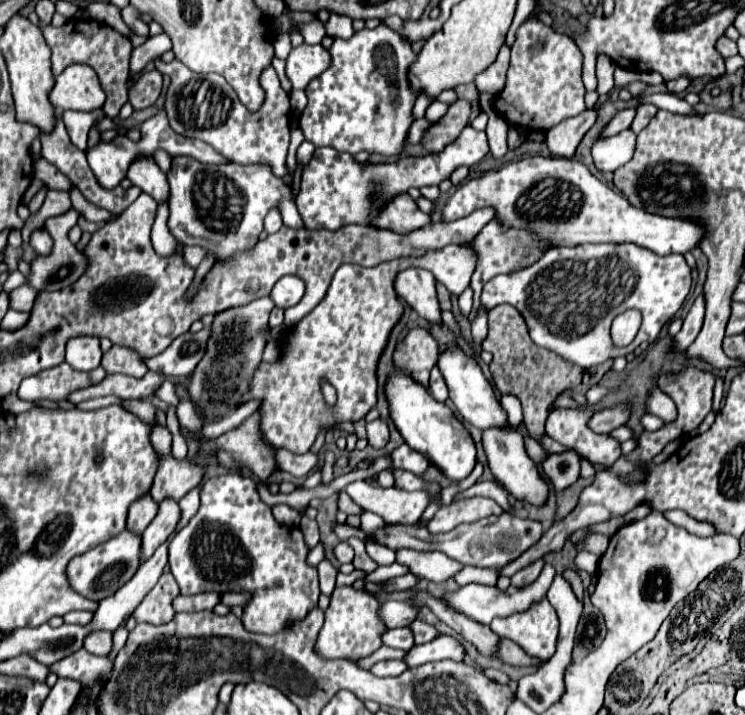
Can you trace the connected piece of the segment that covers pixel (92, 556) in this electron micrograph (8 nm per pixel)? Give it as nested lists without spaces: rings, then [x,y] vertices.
[[[125,528],[111,540],[95,546],[93,550],[89,550],[81,556],[75,556],[67,566],[67,576],[69,576],[71,588],[75,588],[75,592],[83,594],[89,600],[99,602],[101,598],[115,594],[115,590],[119,586],[123,586],[127,580],[131,580],[133,574],[139,570],[139,566],[141,566],[141,534]]]

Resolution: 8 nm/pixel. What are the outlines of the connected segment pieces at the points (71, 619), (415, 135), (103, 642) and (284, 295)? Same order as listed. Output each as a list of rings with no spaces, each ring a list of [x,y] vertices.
[[[67,612],[67,614],[63,614],[65,624],[87,624],[91,618],[93,618],[93,614],[87,614],[87,612]]]
[[[427,118],[415,120],[413,126],[411,126],[411,130],[409,130],[409,144],[419,144],[421,138],[423,138],[423,134],[425,134],[425,130],[427,130],[431,124],[433,124],[433,122],[429,122]]]
[[[93,632],[85,638],[83,646],[95,656],[107,656],[113,650],[113,632]]]
[[[283,276],[273,292],[271,292],[271,300],[275,302],[275,306],[279,308],[289,308],[289,306],[295,306],[305,294],[305,282],[297,276]]]

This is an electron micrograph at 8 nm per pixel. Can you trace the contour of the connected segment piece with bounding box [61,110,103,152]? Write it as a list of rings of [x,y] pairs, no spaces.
[[[95,110],[95,112],[63,112],[61,118],[63,118],[63,124],[69,132],[69,138],[71,142],[79,148],[79,150],[87,150],[87,134],[89,134],[89,128],[93,126],[93,122],[103,116],[101,110]]]

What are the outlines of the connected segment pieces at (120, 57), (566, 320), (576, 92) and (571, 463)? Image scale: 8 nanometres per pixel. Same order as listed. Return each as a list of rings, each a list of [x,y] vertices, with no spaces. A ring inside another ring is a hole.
[[[71,18],[67,24],[63,24],[59,28],[45,26],[43,38],[45,38],[47,46],[51,48],[53,74],[59,76],[59,72],[65,70],[69,64],[91,66],[97,72],[103,90],[107,92],[107,102],[103,106],[103,112],[109,118],[117,118],[123,104],[127,102],[127,92],[129,92],[127,82],[129,82],[129,56],[131,56],[131,50],[133,50],[131,42],[103,22],[77,20],[77,18]]]
[[[587,244],[587,246],[575,246],[575,248],[567,248],[567,246],[555,248],[551,252],[545,252],[543,258],[539,258],[535,264],[523,270],[515,270],[515,272],[499,274],[491,278],[483,286],[481,306],[485,310],[491,310],[499,304],[515,306],[519,314],[523,316],[523,320],[527,322],[529,334],[537,346],[553,350],[561,354],[563,358],[579,364],[583,370],[587,370],[589,366],[601,364],[607,358],[627,356],[645,340],[655,342],[659,338],[661,328],[681,308],[689,290],[691,290],[689,266],[681,254],[659,256],[659,254],[651,254],[651,250],[643,250],[641,246],[631,246],[631,244]],[[627,308],[641,310],[643,326],[639,328],[637,338],[629,346],[617,348],[609,336],[609,328],[613,318],[619,312],[625,312]]]
[[[529,16],[517,30],[517,40],[511,48],[511,66],[507,74],[505,88],[497,94],[495,108],[497,112],[513,122],[521,124],[523,128],[531,130],[549,130],[555,126],[555,122],[561,122],[563,118],[571,118],[585,110],[585,90],[581,80],[581,54],[579,48],[573,44],[573,40],[567,34],[557,34],[553,28],[545,26],[537,16]]]
[[[577,452],[551,454],[543,462],[543,474],[551,480],[555,490],[565,490],[579,478],[579,462],[581,456]]]

